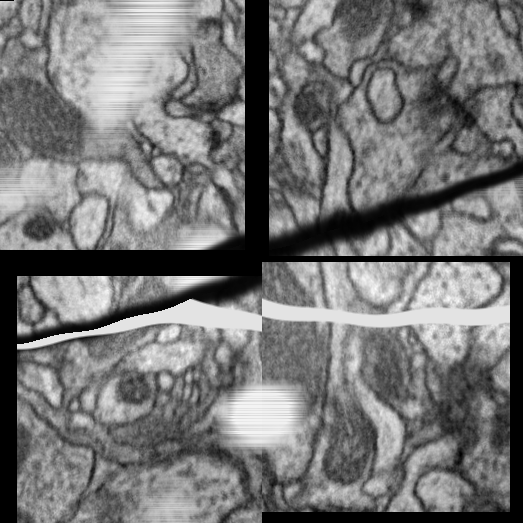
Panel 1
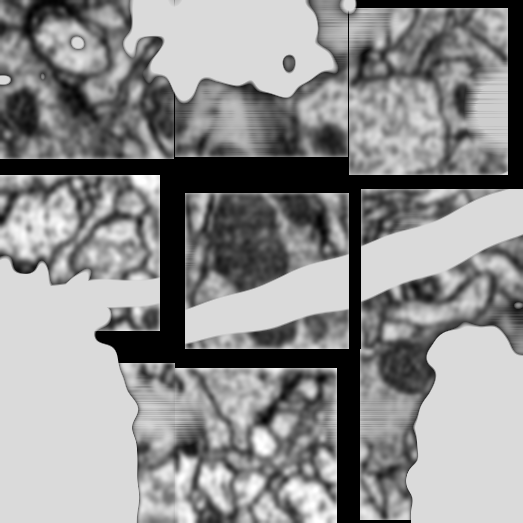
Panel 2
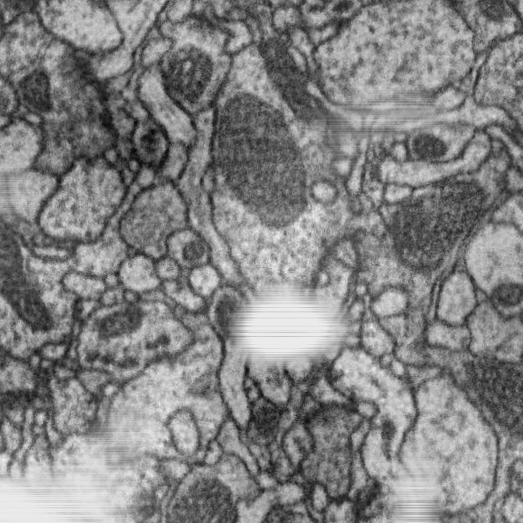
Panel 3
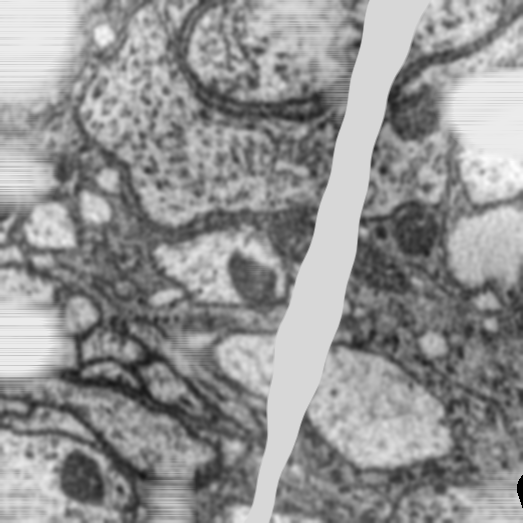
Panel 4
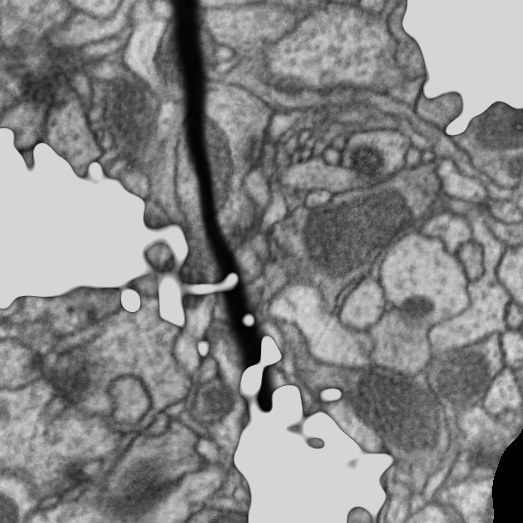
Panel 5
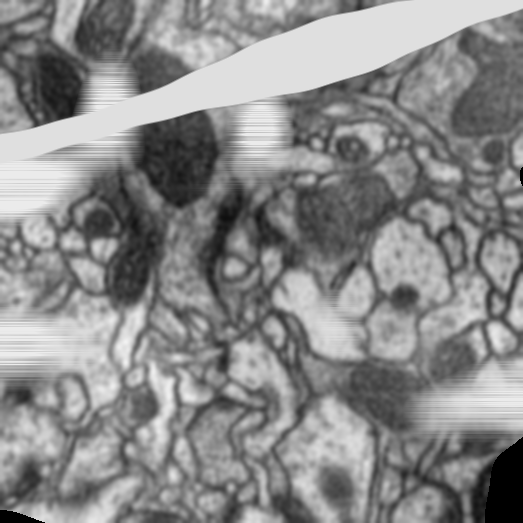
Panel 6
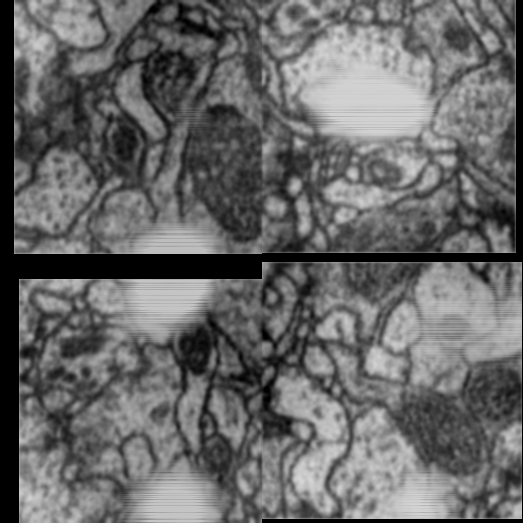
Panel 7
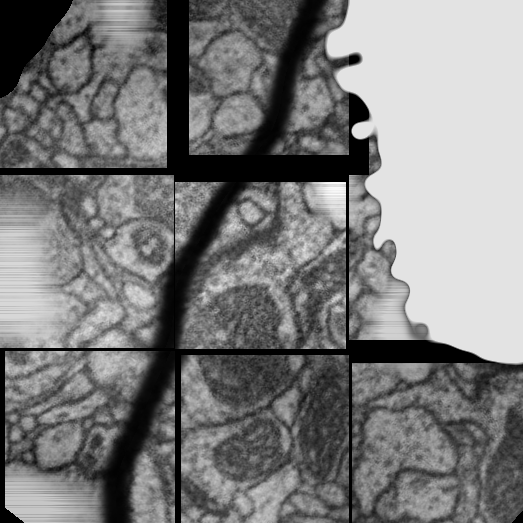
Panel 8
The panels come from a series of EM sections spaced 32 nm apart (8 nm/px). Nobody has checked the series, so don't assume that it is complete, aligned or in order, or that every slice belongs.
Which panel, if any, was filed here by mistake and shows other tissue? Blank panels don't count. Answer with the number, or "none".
4

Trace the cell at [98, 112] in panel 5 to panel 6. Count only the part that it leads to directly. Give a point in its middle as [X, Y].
[25, 76]

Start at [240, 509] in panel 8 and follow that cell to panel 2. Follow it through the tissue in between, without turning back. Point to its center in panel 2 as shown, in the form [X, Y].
[58, 140]

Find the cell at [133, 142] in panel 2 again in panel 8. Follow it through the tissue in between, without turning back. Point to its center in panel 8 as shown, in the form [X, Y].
[332, 493]

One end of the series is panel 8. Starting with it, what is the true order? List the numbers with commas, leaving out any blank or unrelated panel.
8, 6, 5, 1, 7, 3, 2

